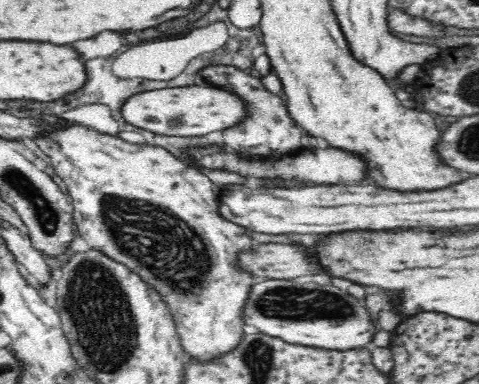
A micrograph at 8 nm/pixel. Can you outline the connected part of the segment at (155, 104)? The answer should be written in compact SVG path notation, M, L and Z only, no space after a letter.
M196 84L136 94L122 106L122 116L128 124L158 136L208 136L244 124L244 120L248 120L248 104L238 98L236 92L220 90L212 84Z

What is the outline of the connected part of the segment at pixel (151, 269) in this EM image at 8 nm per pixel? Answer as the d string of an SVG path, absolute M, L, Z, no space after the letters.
M82 124L64 126L64 130L56 128L34 142L46 156L50 156L52 168L70 190L74 224L78 224L80 238L88 242L90 250L102 252L128 266L160 294L170 310L188 360L196 364L212 364L236 350L246 336L242 330L246 324L244 306L254 288L252 272L240 264L240 256L250 254L254 248L250 236L246 236L246 228L222 216L220 190L216 190L216 184L166 148L130 144Z

